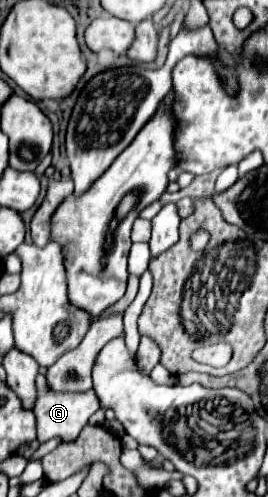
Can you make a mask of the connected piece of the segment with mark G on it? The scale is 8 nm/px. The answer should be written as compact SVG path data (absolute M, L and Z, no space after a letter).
M44 375L36 377L36 387L38 387L38 401L36 401L34 413L36 413L36 439L38 439L38 443L50 441L54 437L58 437L60 443L76 441L76 435L80 435L80 429L84 429L88 419L100 409L98 397L94 395L92 389L86 393L52 393L46 387Z

